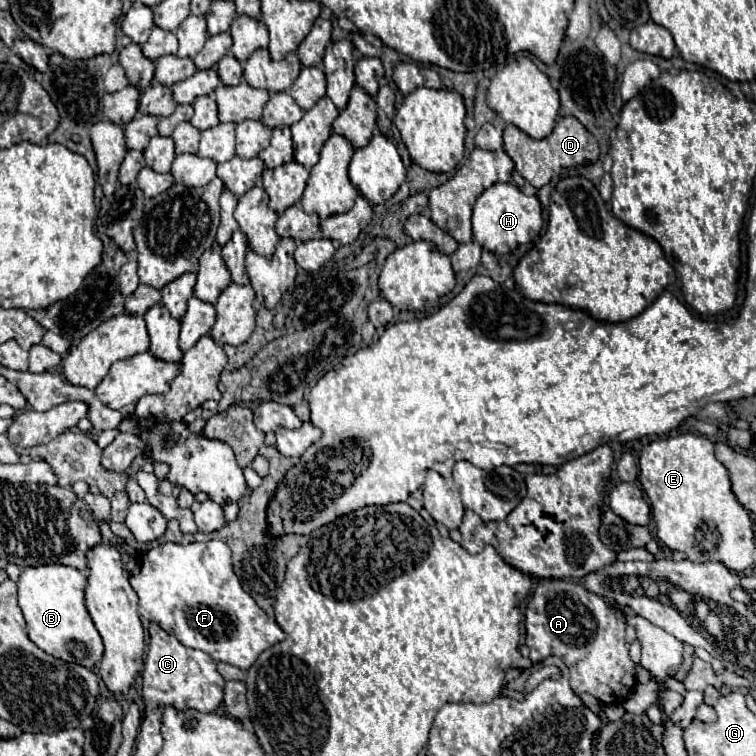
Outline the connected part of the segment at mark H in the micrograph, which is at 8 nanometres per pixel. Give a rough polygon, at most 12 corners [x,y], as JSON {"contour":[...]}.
{"contour":[[493,184],[473,206],[473,238],[493,254],[529,244],[541,204]]}

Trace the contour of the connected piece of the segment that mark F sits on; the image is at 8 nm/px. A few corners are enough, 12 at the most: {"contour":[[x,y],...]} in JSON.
{"contour":[[221,540],[137,558],[139,616],[241,670],[285,638]]}

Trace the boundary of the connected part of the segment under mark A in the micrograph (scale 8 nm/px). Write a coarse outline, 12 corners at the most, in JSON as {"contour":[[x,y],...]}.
{"contour":[[537,580],[533,664],[563,658],[575,694],[635,686],[625,622],[573,580]]}

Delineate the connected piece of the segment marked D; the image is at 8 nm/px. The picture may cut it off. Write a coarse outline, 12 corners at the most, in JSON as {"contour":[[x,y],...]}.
{"contour":[[573,116],[533,140],[507,126],[505,152],[537,190],[563,168],[599,160],[595,138]]}

